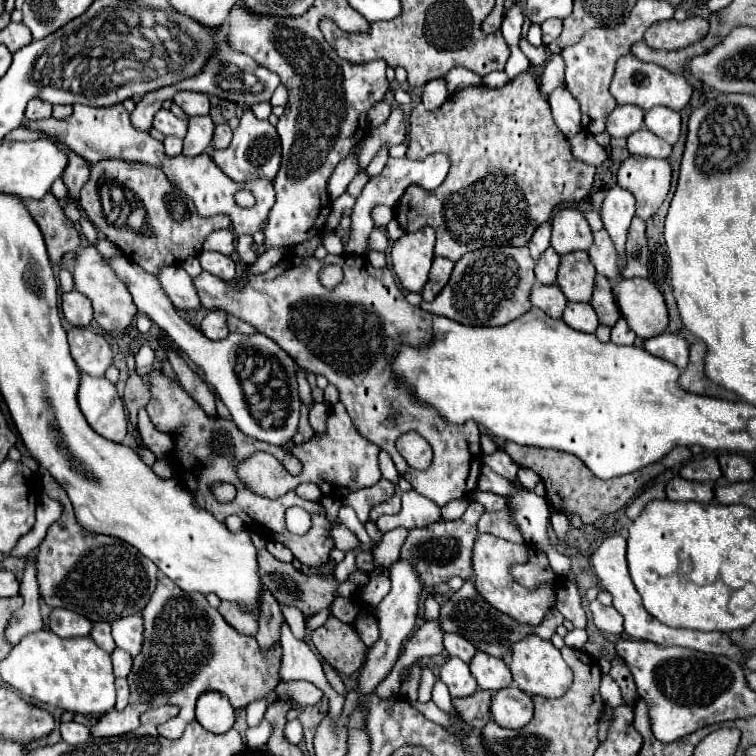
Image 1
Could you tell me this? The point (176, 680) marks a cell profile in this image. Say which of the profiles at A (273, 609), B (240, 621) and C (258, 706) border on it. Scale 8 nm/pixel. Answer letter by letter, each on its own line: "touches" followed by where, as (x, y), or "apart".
A: touches (263, 649)
B: touches (233, 627)
C: touches (259, 699)

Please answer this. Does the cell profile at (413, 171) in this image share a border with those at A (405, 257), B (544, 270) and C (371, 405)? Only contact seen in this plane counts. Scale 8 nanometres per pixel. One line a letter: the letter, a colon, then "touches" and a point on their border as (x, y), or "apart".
A: apart
B: apart
C: touches (354, 255)

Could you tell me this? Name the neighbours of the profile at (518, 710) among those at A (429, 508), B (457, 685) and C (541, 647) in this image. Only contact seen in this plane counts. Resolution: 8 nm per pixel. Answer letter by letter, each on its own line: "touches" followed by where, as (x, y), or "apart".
A: apart
B: apart
C: touches (522, 690)

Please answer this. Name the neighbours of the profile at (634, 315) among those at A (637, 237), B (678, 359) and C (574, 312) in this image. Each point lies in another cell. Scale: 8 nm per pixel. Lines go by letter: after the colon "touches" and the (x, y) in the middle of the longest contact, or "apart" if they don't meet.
A: touches (628, 278)
B: touches (655, 335)
C: apart

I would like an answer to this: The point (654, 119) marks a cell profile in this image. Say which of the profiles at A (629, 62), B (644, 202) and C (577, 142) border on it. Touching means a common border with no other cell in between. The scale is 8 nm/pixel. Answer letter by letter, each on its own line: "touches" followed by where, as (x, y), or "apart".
A: touches (662, 106)
B: apart
C: apart

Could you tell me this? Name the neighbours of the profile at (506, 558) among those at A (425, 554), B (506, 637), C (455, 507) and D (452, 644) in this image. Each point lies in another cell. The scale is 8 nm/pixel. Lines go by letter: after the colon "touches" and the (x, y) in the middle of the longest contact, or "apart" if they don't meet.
A: touches (471, 556)
B: touches (503, 611)
C: apart
D: apart

